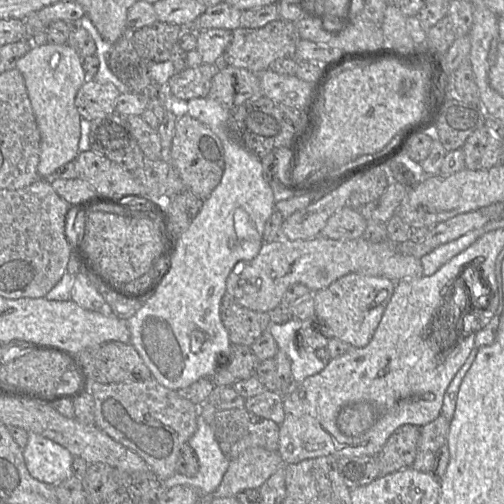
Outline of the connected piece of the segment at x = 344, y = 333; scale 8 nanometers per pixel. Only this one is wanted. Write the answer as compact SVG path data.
M349 273L337 279L328 287L312 292L314 294L315 316L321 326L326 328L329 337L335 337L354 348L365 347L372 339L394 290L395 282L386 277Z

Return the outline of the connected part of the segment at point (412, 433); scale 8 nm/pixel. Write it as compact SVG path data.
M405 424L389 437L377 454L381 475L411 467L418 450L420 427Z

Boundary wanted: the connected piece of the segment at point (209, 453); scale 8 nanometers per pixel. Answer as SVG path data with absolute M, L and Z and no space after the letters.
M200 416L197 430L188 440L188 445L196 453L199 470L193 477L175 473L164 481L166 490L183 485L193 488L200 499L210 499L219 487L230 460L222 453L211 426Z

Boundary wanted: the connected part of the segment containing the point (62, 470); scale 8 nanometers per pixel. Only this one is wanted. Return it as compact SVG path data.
M28 432L23 457L28 472L40 482L56 485L73 475L70 451L37 433Z

